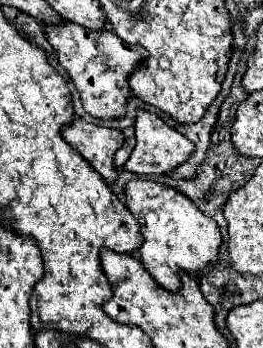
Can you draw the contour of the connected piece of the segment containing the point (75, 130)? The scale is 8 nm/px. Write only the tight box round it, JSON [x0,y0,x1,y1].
[61,117,125,185]

